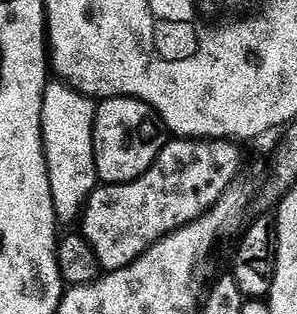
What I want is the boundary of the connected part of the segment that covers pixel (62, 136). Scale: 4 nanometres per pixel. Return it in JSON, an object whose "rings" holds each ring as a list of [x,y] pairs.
{"rings":[[[60,80],[49,81],[44,87],[40,127],[44,137],[46,168],[50,176],[50,192],[54,212],[61,227],[79,223],[88,197],[96,190],[96,157],[94,156],[94,120],[97,103]]]}

